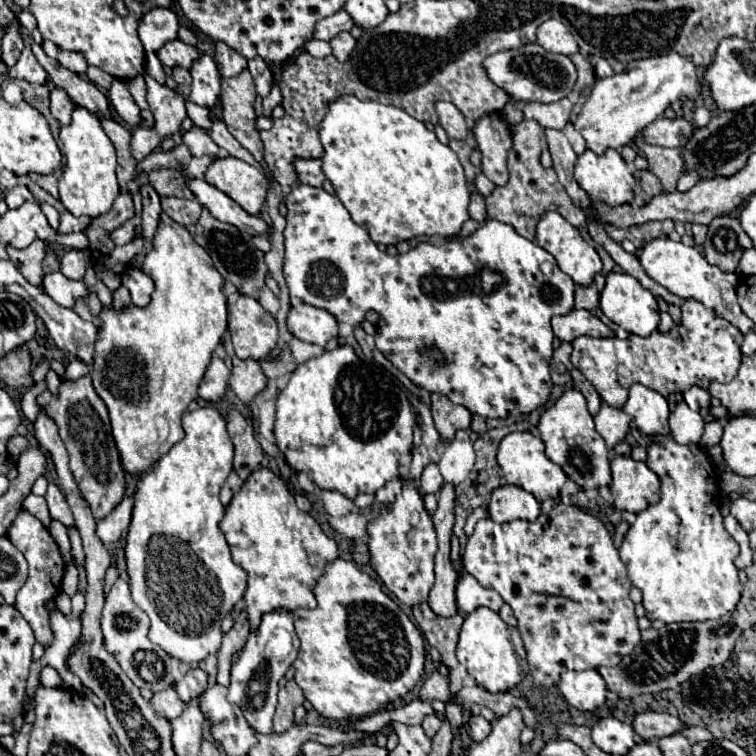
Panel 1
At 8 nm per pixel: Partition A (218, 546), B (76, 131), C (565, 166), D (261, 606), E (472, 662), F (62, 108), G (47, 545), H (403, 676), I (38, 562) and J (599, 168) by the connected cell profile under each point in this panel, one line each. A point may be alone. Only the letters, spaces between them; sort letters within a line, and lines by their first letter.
A
B
C
D
E
F
G I
H
J

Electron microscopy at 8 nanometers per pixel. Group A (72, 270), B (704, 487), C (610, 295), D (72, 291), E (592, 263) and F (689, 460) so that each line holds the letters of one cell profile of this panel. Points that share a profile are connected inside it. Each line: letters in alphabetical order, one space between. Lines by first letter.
A
B F
C
D
E

